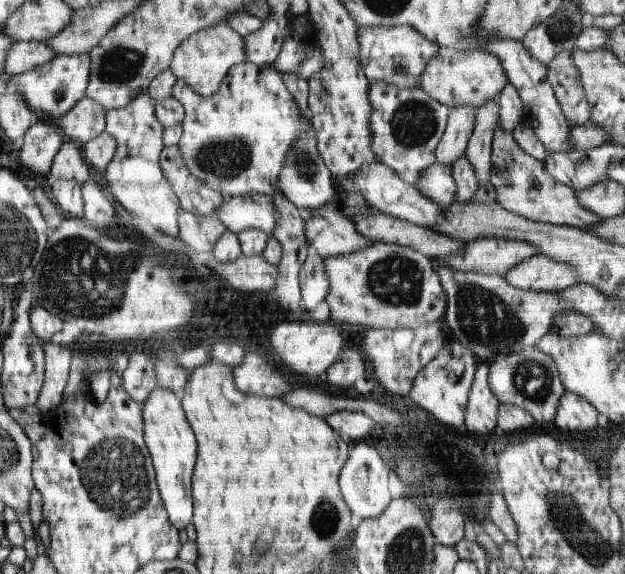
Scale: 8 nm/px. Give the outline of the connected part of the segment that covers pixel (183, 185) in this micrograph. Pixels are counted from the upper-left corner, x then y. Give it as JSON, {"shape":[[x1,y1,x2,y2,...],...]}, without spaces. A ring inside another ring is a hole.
{"shape":[[177,145,162,149,161,170,165,173,172,190,176,192,181,209,185,211,212,215,226,198,222,192,210,188,200,178,190,174]]}

